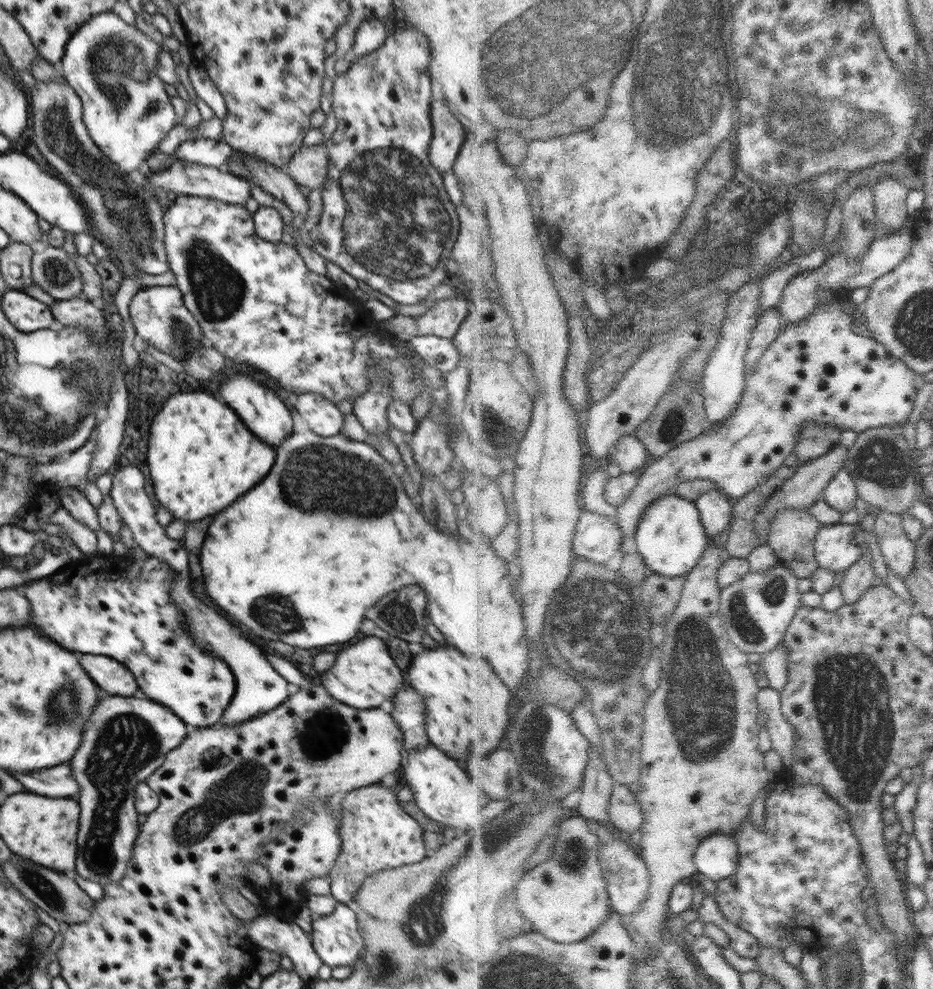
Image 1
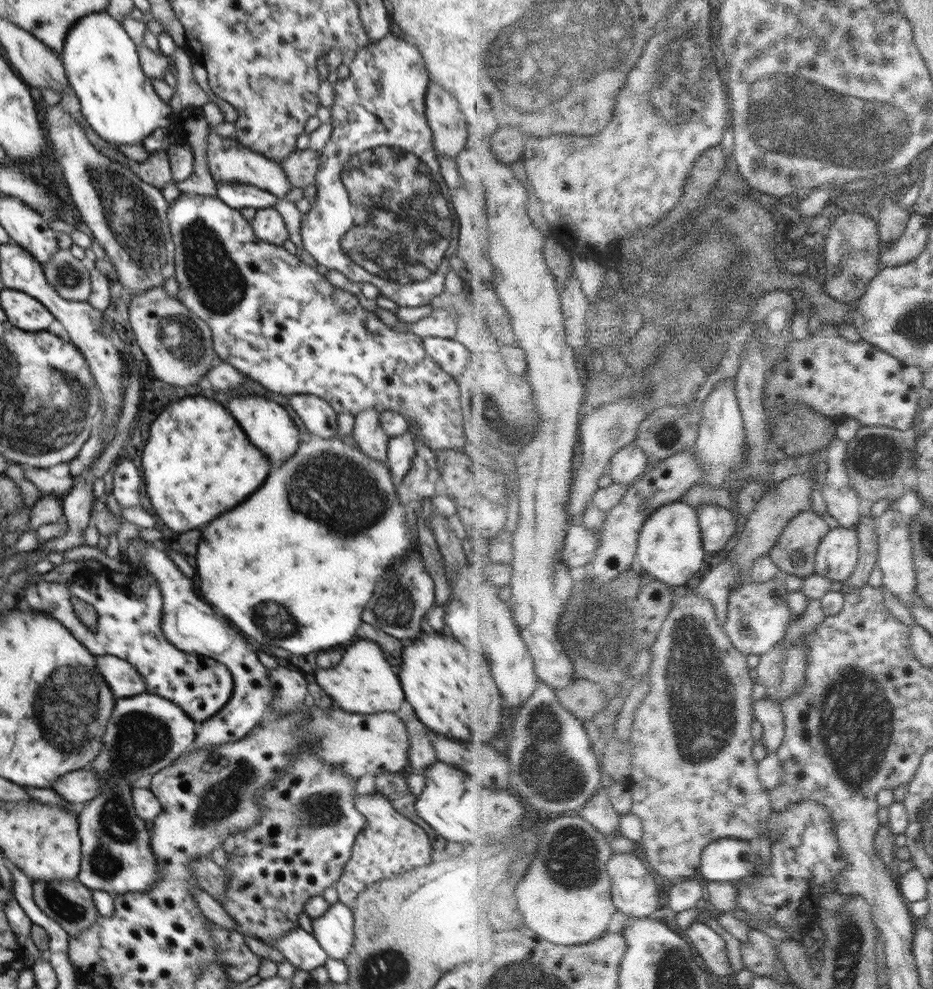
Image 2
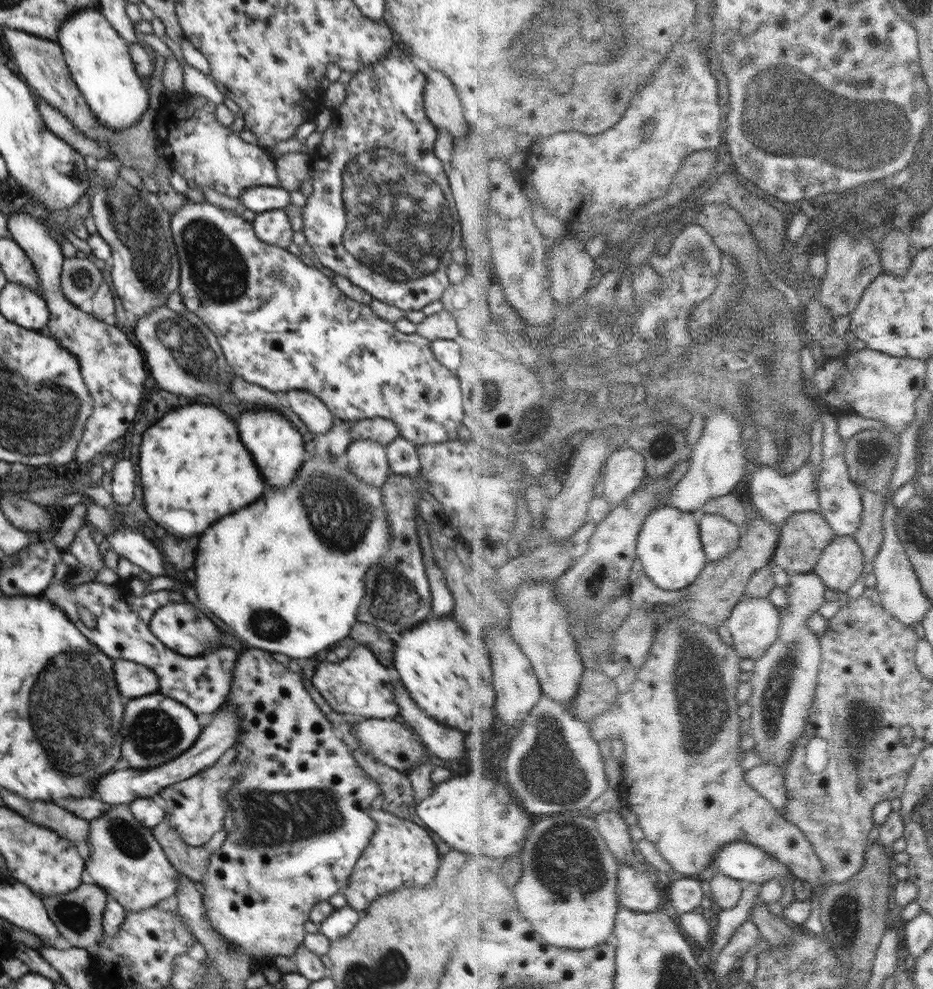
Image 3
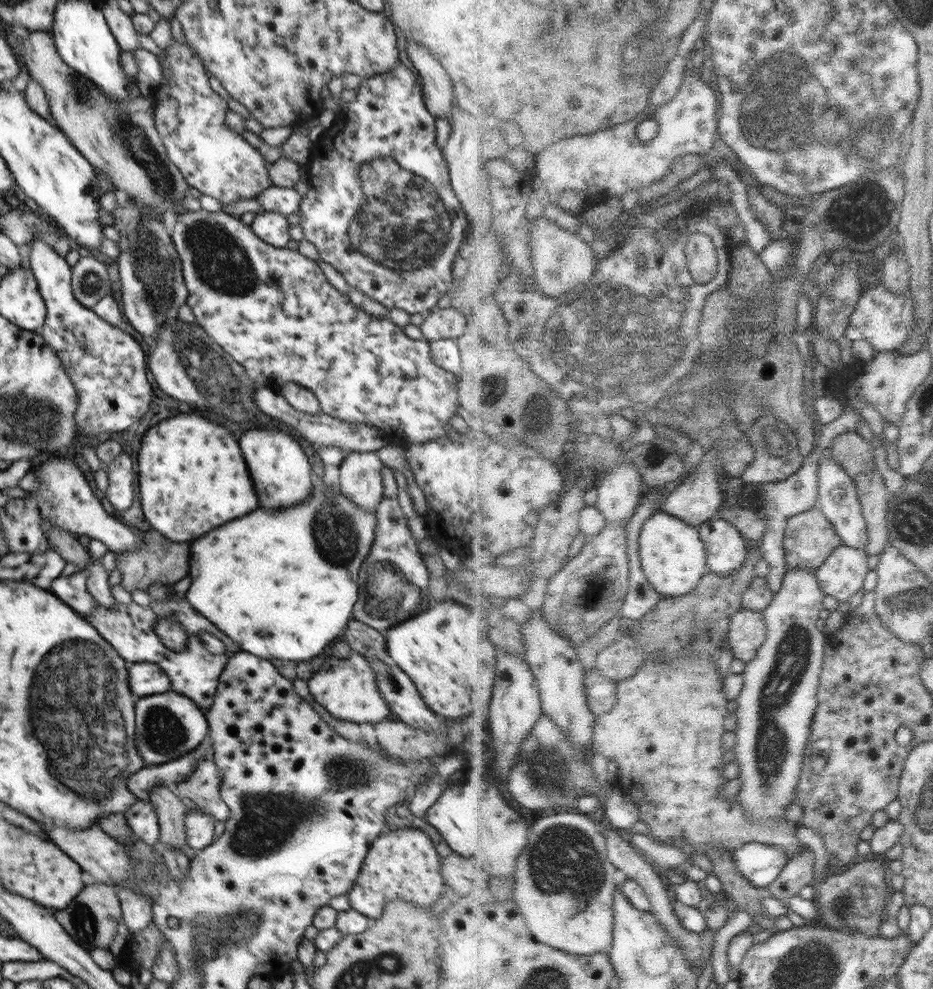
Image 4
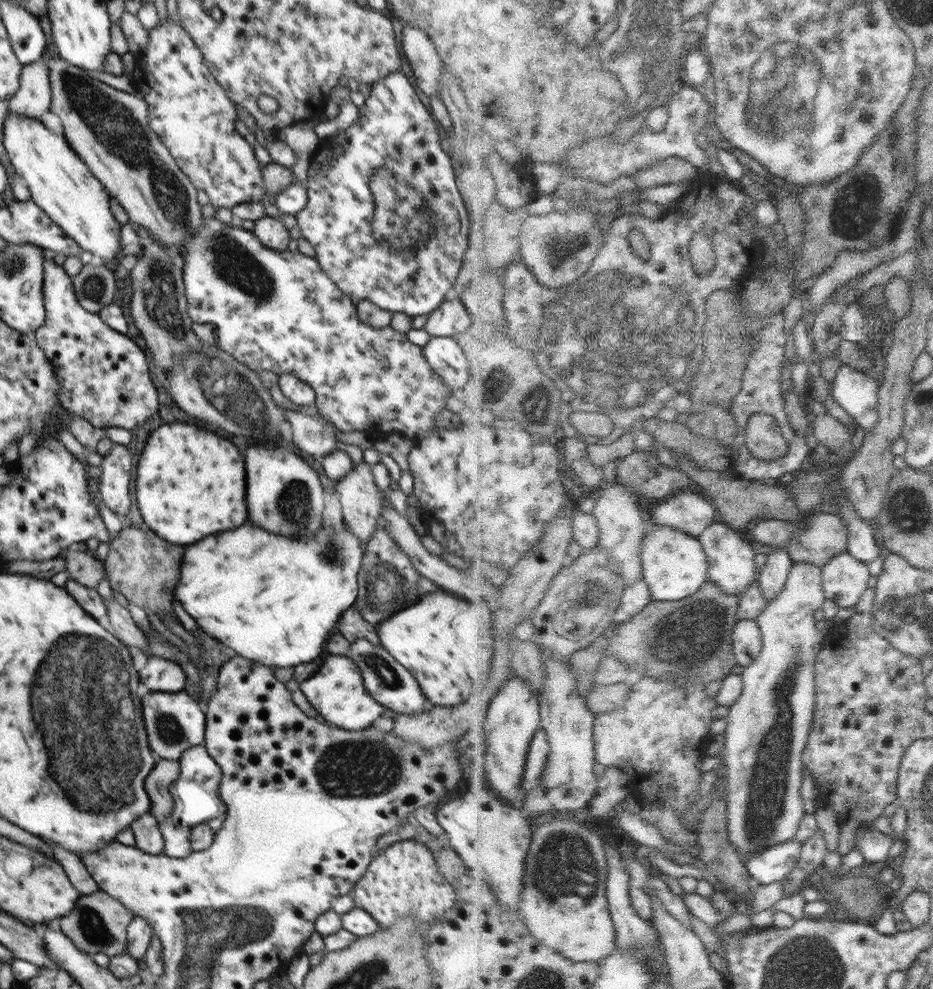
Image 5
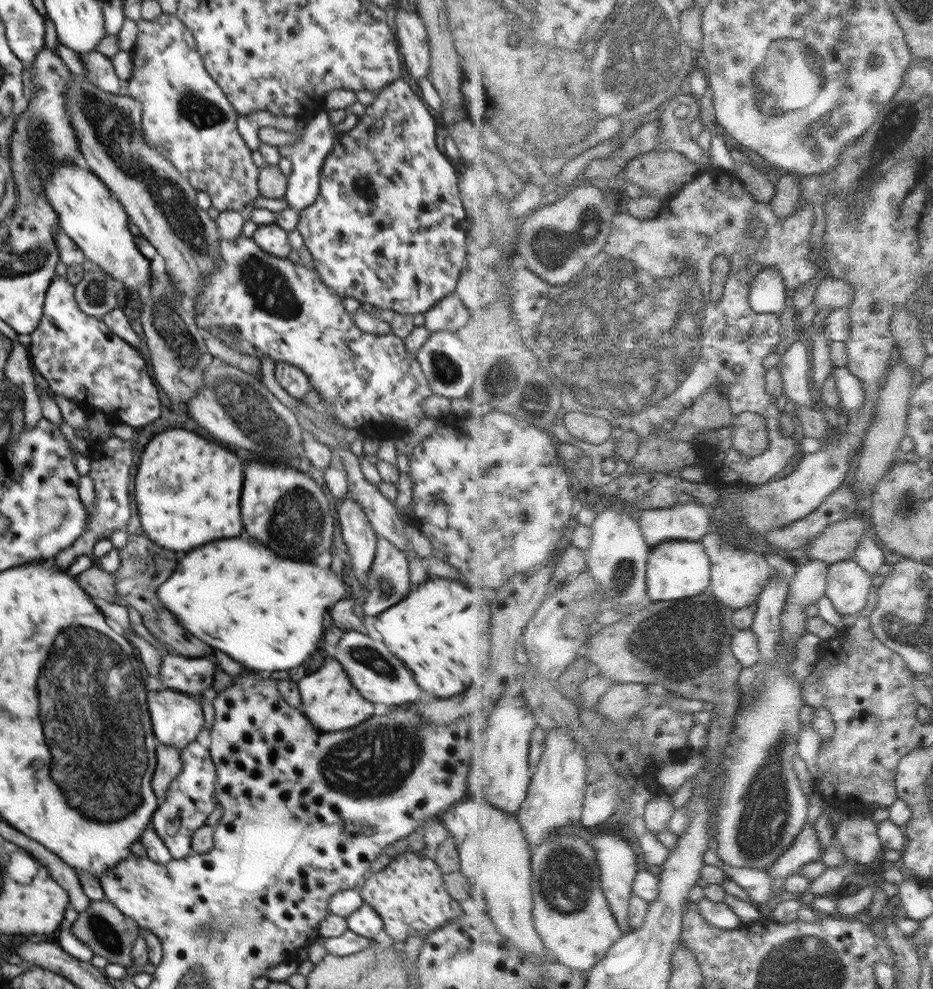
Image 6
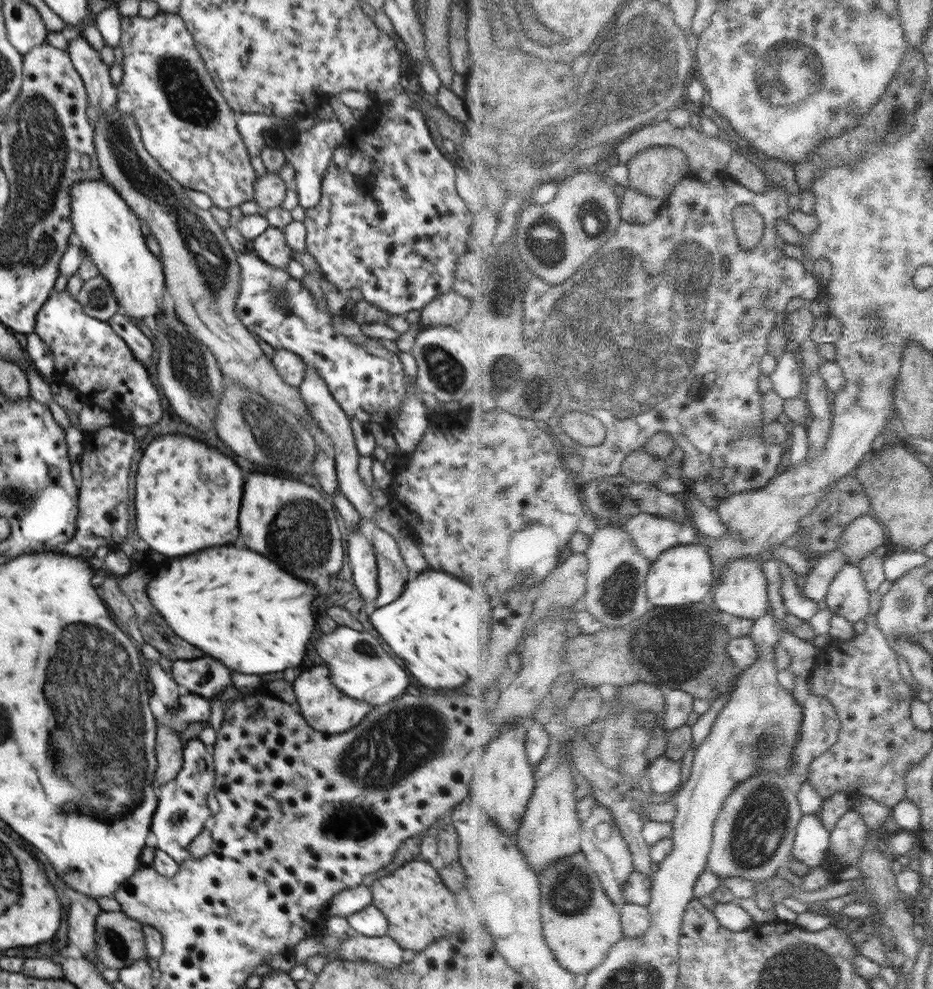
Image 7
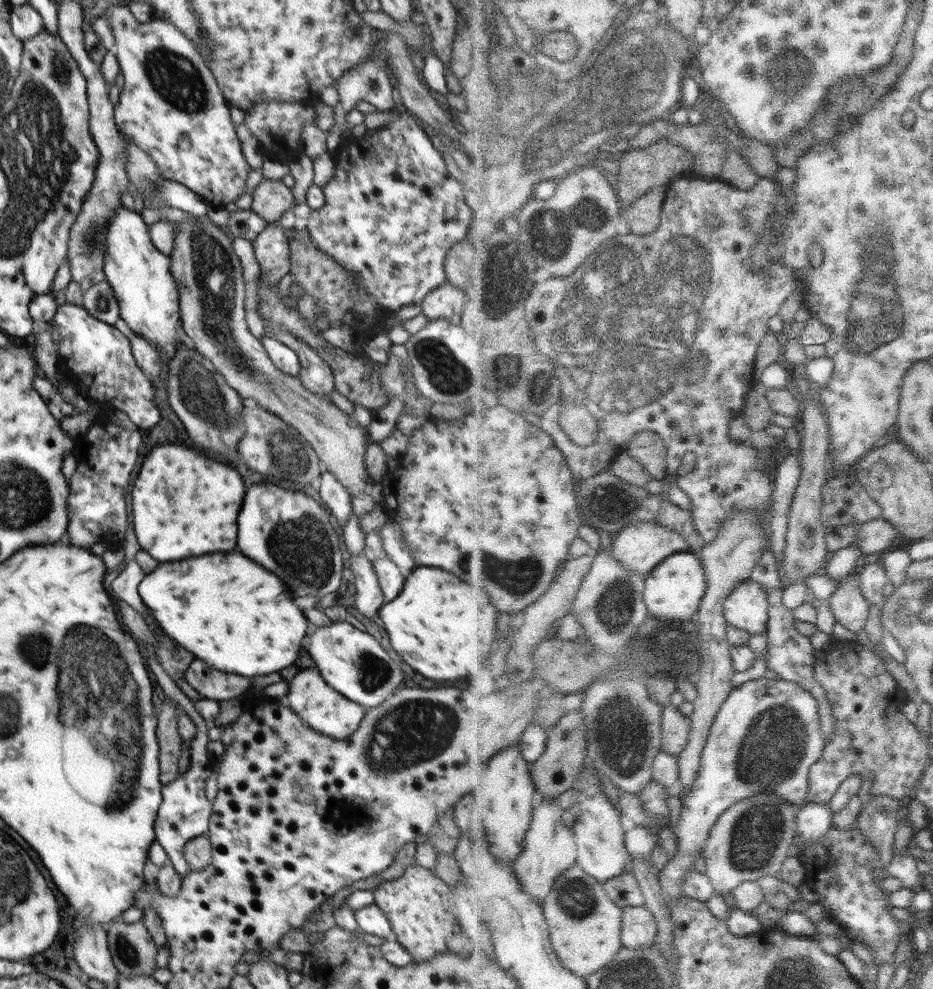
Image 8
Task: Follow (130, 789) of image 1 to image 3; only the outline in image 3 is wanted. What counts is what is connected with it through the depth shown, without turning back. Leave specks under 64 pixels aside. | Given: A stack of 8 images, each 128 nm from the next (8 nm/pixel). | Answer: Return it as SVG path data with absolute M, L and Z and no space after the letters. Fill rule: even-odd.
M160 692L134 698L126 704L120 724L120 734L124 738L120 754L122 760L128 762L124 768L144 770L162 766L190 749L200 737L200 731L202 726L198 723L197 714L176 699ZM109 805L100 817L89 820L89 822L88 859L85 860L85 867L94 880L93 884L104 890L108 897L115 898L125 911L141 912L176 894L181 884L178 871L168 860L151 829L138 822L138 819L132 815L130 807Z

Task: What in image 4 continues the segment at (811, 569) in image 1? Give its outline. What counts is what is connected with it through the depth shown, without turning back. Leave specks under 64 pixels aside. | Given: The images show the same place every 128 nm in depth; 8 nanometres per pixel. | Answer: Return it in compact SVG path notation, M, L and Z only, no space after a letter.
M819 505L789 520L785 548L788 564L792 569L806 568L816 572L844 544L844 540L838 535L836 526L828 520L828 516L824 514Z

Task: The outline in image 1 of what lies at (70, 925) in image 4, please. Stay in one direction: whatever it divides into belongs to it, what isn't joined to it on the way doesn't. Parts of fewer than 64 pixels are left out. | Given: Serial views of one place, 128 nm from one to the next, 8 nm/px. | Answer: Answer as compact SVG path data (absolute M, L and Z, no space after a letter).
M12 853L12 857L1 864L1 868L14 887L23 892L39 910L44 910L63 926L86 922L92 915L95 904L93 898L79 888L71 874L34 863L16 853Z

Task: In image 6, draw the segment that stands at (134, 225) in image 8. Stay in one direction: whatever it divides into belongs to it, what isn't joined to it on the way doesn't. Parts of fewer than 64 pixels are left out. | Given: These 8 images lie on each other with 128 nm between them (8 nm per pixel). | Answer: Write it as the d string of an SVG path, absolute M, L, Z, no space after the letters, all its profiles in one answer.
M52 163L50 177L44 181L44 197L56 212L60 228L67 234L90 260L96 269L102 270L120 280L126 290L138 291L142 284L149 285L152 277L150 259L140 252L134 236L128 227L128 214L116 201L110 189L90 170L84 170L76 163Z

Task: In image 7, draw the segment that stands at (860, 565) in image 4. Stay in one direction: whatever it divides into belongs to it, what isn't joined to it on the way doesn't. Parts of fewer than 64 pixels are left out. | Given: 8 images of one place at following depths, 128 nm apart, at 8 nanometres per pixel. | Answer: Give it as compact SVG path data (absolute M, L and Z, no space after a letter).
M848 562L832 583L827 596L828 606L836 615L855 624L870 615L871 593L862 567Z

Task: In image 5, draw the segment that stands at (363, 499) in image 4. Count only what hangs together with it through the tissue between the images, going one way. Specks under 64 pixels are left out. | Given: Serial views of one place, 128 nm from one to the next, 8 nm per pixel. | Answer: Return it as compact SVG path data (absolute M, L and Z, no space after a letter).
M365 461L353 464L353 468L335 482L343 522L351 530L350 534L359 539L362 550L366 550L373 531L380 524L380 508L385 501L382 491L376 487L371 468Z

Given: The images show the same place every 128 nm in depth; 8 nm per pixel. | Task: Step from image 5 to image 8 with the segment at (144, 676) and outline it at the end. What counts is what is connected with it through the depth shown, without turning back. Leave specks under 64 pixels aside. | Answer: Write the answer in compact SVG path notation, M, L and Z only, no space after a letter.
M202 660L191 662L183 678L202 697L219 702L240 694L246 695L252 686L252 680L248 677L220 672L212 666L208 668Z

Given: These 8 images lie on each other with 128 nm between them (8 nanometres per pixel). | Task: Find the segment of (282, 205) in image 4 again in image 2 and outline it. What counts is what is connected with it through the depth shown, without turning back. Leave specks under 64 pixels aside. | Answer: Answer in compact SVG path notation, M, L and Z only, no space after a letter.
M216 182L216 197L227 206L238 210L272 208L278 200L275 195L249 184Z

